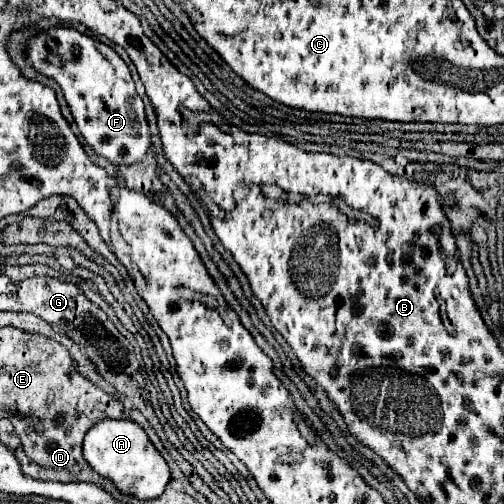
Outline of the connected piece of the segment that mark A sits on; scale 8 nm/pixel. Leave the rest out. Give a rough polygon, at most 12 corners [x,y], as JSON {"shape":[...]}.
{"shape":[[100,420],[86,462],[130,496],[158,498],[170,468],[140,424]]}

